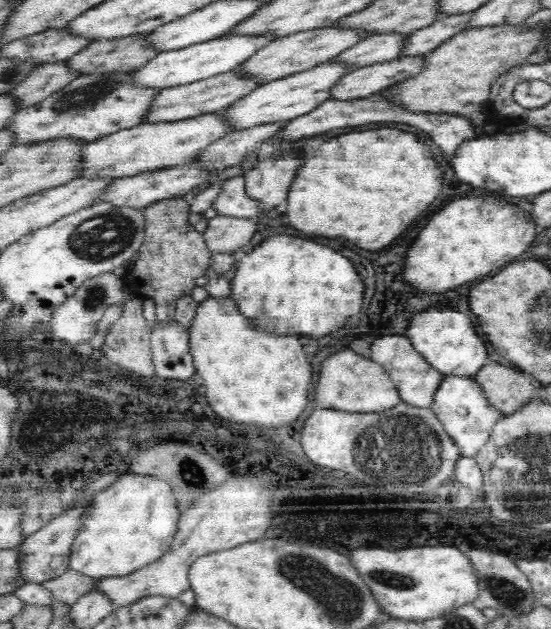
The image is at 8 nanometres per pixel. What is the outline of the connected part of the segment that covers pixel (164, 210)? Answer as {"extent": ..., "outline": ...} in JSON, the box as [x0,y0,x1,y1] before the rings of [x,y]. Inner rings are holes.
{"extent":[125,198,212,323],"outline":[[[183,198],[179,200],[163,200],[153,206],[143,209],[147,217],[147,234],[143,246],[140,248],[140,254],[134,258],[131,269],[125,275],[126,284],[131,292],[137,292],[144,298],[153,298],[156,304],[156,320],[159,323],[170,323],[175,319],[177,299],[185,293],[191,293],[196,286],[195,279],[201,274],[210,274],[212,253],[207,248],[204,236],[189,226],[188,211],[189,202]]]}

